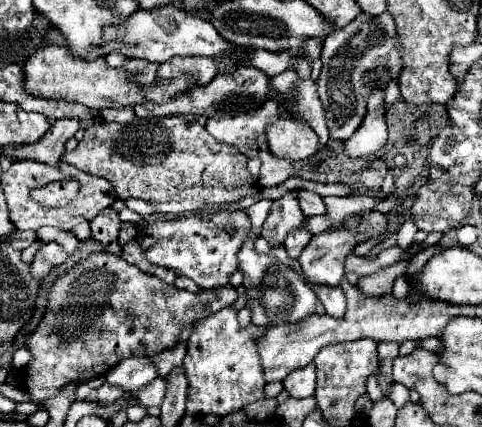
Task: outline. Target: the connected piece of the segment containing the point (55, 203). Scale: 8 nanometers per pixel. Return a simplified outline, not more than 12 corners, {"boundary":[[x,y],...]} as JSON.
{"boundary":[[49,182],[29,196],[43,208],[61,208],[79,194],[79,182]]}

